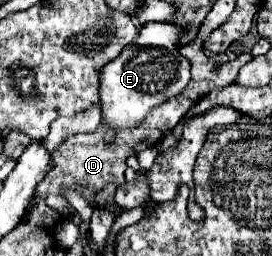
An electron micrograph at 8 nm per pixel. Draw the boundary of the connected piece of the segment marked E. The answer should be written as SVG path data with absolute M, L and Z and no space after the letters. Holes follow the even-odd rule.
M149 23L139 31L137 43L129 45L121 53L121 57L113 59L101 71L101 107L103 107L103 121L113 129L135 127L141 123L149 111L157 105L175 97L185 89L191 79L189 61L179 55L177 45L177 27L169 23ZM151 53L167 53L167 59L151 59Z

